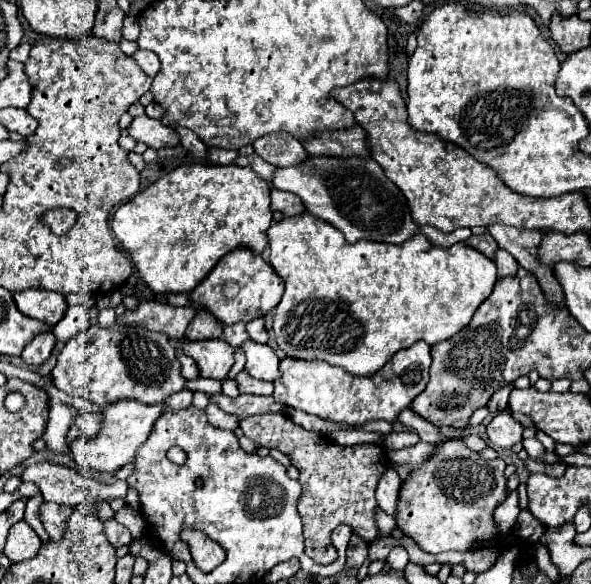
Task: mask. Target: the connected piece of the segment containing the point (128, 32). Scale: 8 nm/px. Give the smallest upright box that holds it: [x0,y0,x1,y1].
[122,16,140,40]

